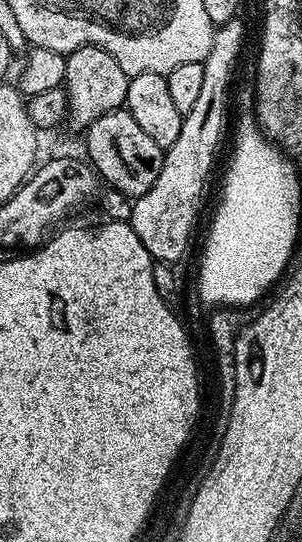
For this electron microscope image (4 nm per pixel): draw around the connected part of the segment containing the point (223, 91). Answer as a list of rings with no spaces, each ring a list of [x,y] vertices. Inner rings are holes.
[[[233,18],[233,20],[231,20],[230,22],[226,22],[225,24],[219,25],[213,31],[210,52],[208,53],[207,58],[205,58],[204,62],[202,63],[203,74],[205,75],[205,78],[202,81],[200,97],[197,97],[197,102],[195,106],[193,107],[193,109],[189,110],[183,115],[184,120],[182,122],[182,129],[179,131],[179,134],[178,134],[178,139],[176,142],[174,142],[172,147],[168,148],[165,151],[162,170],[159,171],[158,179],[156,182],[154,182],[154,186],[152,186],[150,190],[146,192],[146,194],[140,197],[137,197],[133,201],[132,214],[128,223],[131,225],[132,229],[134,230],[134,232],[136,233],[136,235],[138,236],[142,244],[146,246],[147,252],[151,254],[152,258],[155,261],[162,261],[162,262],[171,263],[171,264],[177,263],[176,260],[180,259],[183,256],[184,252],[187,250],[190,244],[190,234],[196,224],[196,220],[200,212],[200,206],[202,204],[202,196],[206,188],[206,182],[208,180],[208,176],[214,164],[214,156],[222,142],[222,138],[224,136],[224,130],[226,128],[226,131],[227,131],[227,128],[228,128],[228,122],[226,126],[226,110],[228,108],[228,111],[229,111],[229,108],[230,108],[230,92],[227,92],[227,90],[232,82],[232,76],[234,74],[234,70],[236,68],[238,58],[242,52],[242,46],[244,44],[245,34],[246,34],[246,30],[244,28],[243,22],[240,21],[240,18]]]

